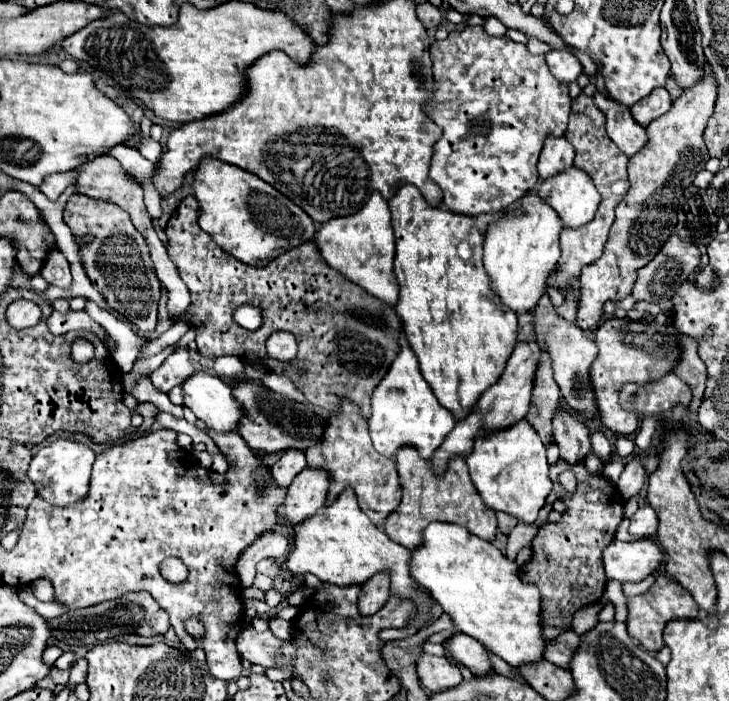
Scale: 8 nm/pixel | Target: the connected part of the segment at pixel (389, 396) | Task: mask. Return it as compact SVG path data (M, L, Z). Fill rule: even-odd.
M402 331L398 335L398 345L400 345L400 351L394 363L390 365L388 373L382 377L382 381L372 393L372 413L368 419L370 437L376 451L382 453L384 457L394 457L398 447L402 445L414 445L420 457L430 459L436 453L436 449L442 445L444 437L454 429L456 419L450 411L442 409L430 385L424 381L420 373L418 357L414 355Z

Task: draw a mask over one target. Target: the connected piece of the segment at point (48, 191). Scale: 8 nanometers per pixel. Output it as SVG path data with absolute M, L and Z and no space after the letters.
M76 167L74 171L66 171L66 173L58 173L58 175L50 175L44 179L44 183L40 185L40 191L50 199L50 201L58 201L58 197L64 193L64 189L74 183L74 175L78 175L78 171L82 171L82 167Z

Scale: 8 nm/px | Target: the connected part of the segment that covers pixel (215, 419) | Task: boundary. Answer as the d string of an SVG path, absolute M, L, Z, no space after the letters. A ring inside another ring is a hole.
M194 371L180 383L180 387L184 393L184 405L192 409L192 413L202 419L208 429L236 429L242 407L232 397L232 389L226 381L204 371Z

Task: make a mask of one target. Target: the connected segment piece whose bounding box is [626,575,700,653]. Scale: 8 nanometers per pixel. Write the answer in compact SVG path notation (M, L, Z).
M660 575L656 579L654 587L648 593L626 599L626 605L628 605L628 619L626 619L628 635L638 639L640 645L652 653L656 653L664 645L662 629L668 621L672 621L672 619L696 619L700 615L700 609L694 603L692 595L680 583L676 583L664 575Z

